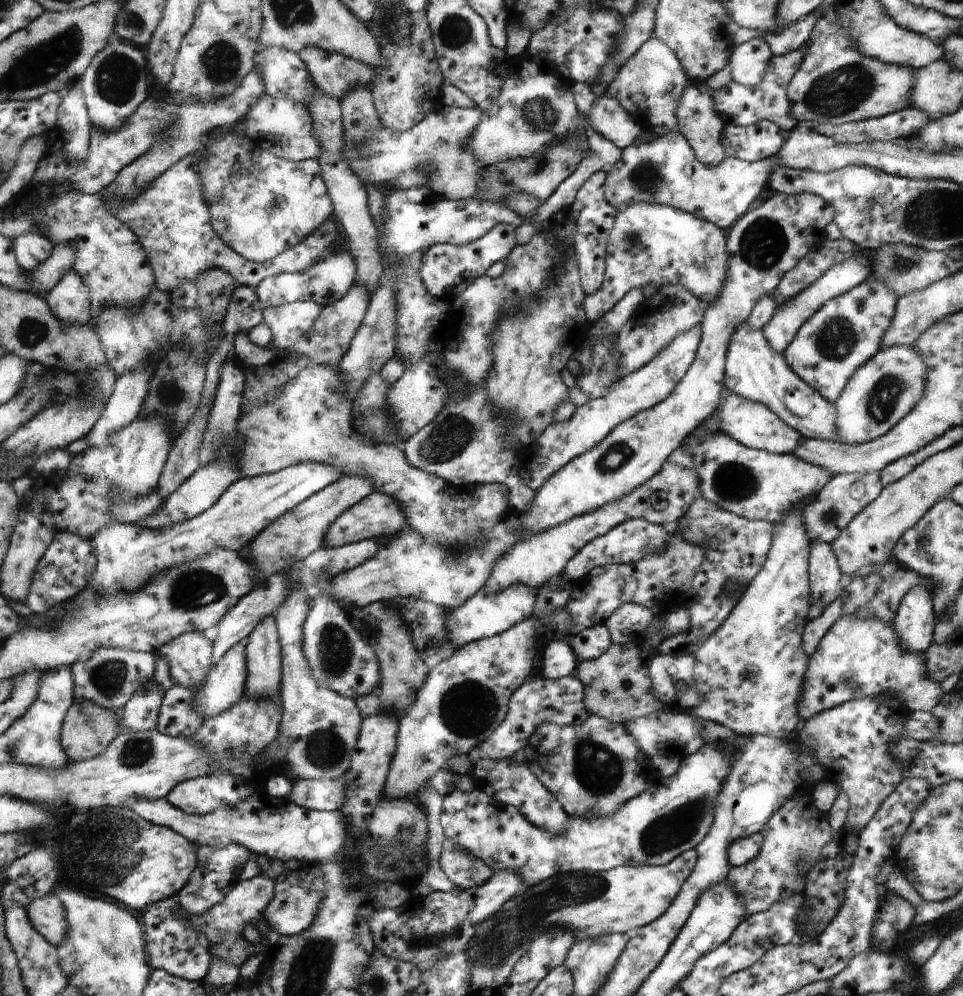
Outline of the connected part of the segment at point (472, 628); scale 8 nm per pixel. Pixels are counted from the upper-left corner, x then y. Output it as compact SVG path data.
M516 584L498 594L487 594L486 588L482 587L464 606L448 610L448 634L452 638L452 644L459 648L471 642L499 635L530 618L535 610L536 592L537 590L524 584Z

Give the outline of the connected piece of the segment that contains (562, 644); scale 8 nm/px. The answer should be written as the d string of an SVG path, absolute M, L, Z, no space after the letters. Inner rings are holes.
M567 641L546 642L541 654L539 675L542 678L558 680L574 674L578 660Z

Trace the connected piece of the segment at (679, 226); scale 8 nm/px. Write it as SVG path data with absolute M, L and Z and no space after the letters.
M647 202L630 204L624 210L617 209L614 226L608 234L606 254L603 286L586 298L587 320L593 322L604 316L606 312L611 311L616 304L622 302L624 295L628 292L634 288L650 286L650 284L654 284L655 287L680 284L680 286L688 288L703 302L707 302L708 305L714 304L716 298L720 296L720 290L724 288L724 280L728 278L728 259L731 258L728 248L726 248L724 232L718 226L714 226L712 222L702 220L699 216L694 216L689 212Z

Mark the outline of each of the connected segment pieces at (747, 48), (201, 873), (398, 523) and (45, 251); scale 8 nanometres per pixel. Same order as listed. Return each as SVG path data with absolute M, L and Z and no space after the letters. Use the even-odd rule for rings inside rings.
M754 37L731 49L730 69L732 79L748 88L758 88L768 72L772 50L762 37Z
M237 844L223 849L200 848L200 866L192 874L190 883L178 895L178 902L182 902L186 906L189 914L198 914L198 916L206 914L208 910L212 910L217 904L224 902L236 885L242 881L242 874L244 874L250 854L251 852L246 846Z
M372 491L366 499L360 500L360 503L356 503L354 507L348 508L331 524L324 538L323 546L340 547L370 538L374 538L374 540L390 538L403 530L406 525L404 509L400 508L398 502L388 494Z
M24 234L15 240L16 254L23 268L30 272L37 272L38 268L48 262L54 254L56 244L45 234Z

